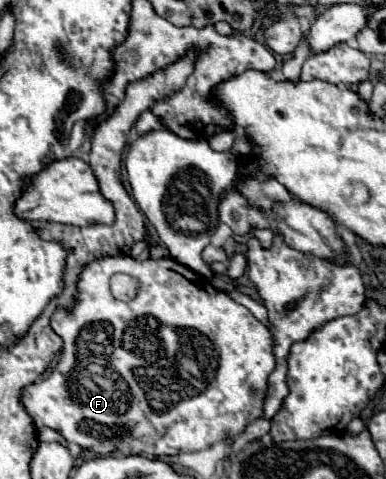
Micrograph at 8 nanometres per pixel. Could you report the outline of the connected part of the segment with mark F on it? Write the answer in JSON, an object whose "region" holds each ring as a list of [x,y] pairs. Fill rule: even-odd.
{"region":[[[113,256],[113,258],[101,258],[101,260],[91,262],[89,266],[83,268],[83,274],[79,278],[79,296],[77,296],[77,304],[75,304],[73,312],[57,310],[51,318],[51,328],[63,338],[63,350],[61,350],[57,366],[43,380],[25,386],[23,394],[21,394],[21,402],[27,408],[27,412],[33,418],[37,428],[49,426],[49,428],[61,432],[61,436],[67,442],[75,442],[85,450],[93,450],[97,454],[111,454],[111,452],[119,450],[121,454],[147,454],[147,456],[155,456],[155,458],[175,456],[179,452],[199,452],[199,450],[211,448],[217,442],[223,442],[229,434],[233,434],[233,436],[241,434],[249,422],[263,416],[267,378],[275,370],[275,354],[273,354],[275,342],[273,342],[271,330],[267,326],[263,326],[245,306],[237,304],[229,294],[225,294],[217,288],[213,290],[213,284],[209,280],[205,280],[203,276],[197,276],[187,266],[173,262],[173,258],[161,258],[161,260],[149,258],[143,262],[137,262],[131,256]],[[117,272],[129,274],[139,282],[137,294],[129,302],[117,300],[109,290],[109,278]]]}

